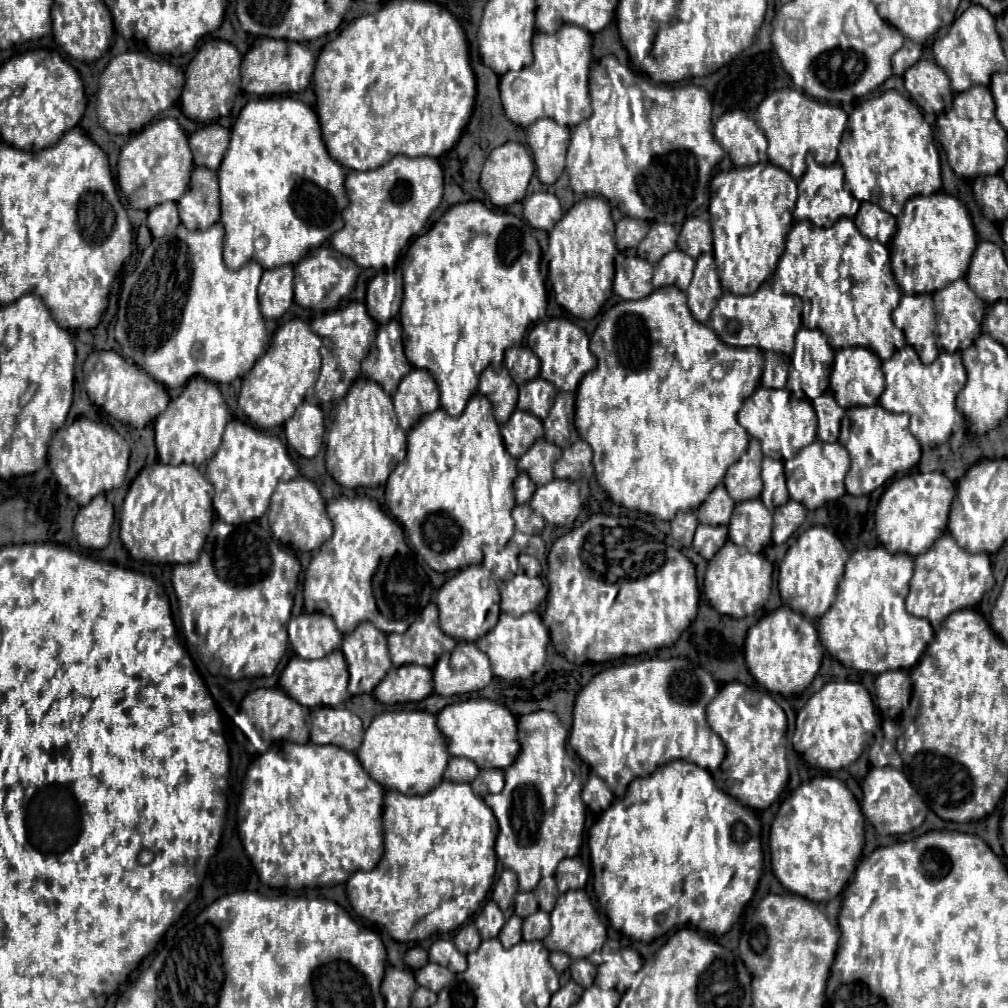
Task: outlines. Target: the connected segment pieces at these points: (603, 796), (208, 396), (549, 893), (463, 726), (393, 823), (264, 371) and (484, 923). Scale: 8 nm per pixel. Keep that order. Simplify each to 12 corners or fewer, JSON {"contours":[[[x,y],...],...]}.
{"contours":[[[595,773],[583,787],[583,802],[597,814],[613,802],[611,790]],[[193,378],[155,420],[159,462],[207,462],[229,408]],[[553,876],[541,878],[533,890],[539,908],[551,912],[559,890]],[[487,698],[445,706],[449,754],[479,768],[515,758],[517,718]],[[469,784],[385,794],[355,914],[453,934],[493,884],[499,826]],[[306,321],[279,326],[245,374],[239,408],[281,426],[313,388],[321,338]],[[491,900],[475,916],[483,940],[497,938],[505,924]]]}

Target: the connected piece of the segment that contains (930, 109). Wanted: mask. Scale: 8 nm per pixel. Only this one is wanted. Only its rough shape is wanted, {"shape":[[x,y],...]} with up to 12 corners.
{"shape":[[921,58],[905,88],[927,114],[951,110],[953,90],[935,62]]}

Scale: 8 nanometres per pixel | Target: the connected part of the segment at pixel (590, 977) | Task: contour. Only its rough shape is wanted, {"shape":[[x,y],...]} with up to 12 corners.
{"shape":[[587,958],[573,960],[571,978],[583,988],[591,986],[597,968]]}

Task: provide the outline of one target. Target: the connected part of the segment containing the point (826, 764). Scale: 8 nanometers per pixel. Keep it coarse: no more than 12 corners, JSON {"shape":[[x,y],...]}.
{"shape":[[829,682],[797,712],[791,743],[841,770],[880,718],[859,682]]}

